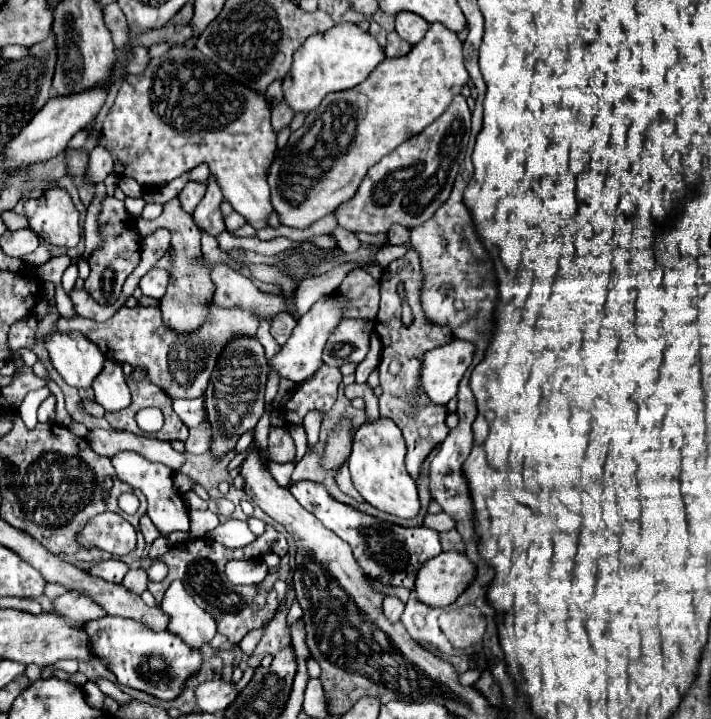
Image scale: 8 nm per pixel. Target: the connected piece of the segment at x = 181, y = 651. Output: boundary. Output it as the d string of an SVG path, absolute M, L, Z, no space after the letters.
M105 615L95 621L81 625L87 633L89 653L103 661L103 665L115 673L121 685L141 689L159 699L173 699L181 693L185 679L199 669L201 655L197 649L185 645L177 635L169 631L151 631L145 625L125 619Z

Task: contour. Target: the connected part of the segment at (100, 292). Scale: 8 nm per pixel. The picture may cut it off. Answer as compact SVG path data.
M105 195L101 201L101 211L97 215L97 233L101 235L101 247L97 247L91 253L91 275L85 279L87 293L101 305L111 305L125 283L125 279L133 273L133 269L141 261L141 247L143 247L143 235L137 229L137 219L127 213L125 203Z

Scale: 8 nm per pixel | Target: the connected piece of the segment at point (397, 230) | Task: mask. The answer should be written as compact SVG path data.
M393 225L391 229L389 229L389 233L387 233L387 243L391 243L391 245L407 245L407 241L409 241L409 235L411 235L411 231L407 229L407 227L403 227L403 225Z

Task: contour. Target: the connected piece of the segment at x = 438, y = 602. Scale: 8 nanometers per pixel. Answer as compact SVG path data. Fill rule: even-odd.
M443 551L417 573L415 597L427 607L451 605L473 579L473 563L459 551Z

